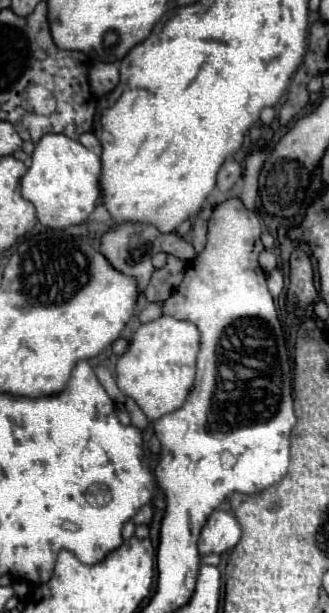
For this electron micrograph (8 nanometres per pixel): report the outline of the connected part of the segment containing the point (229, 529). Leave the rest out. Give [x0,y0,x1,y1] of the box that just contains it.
[198,511,240,555]

